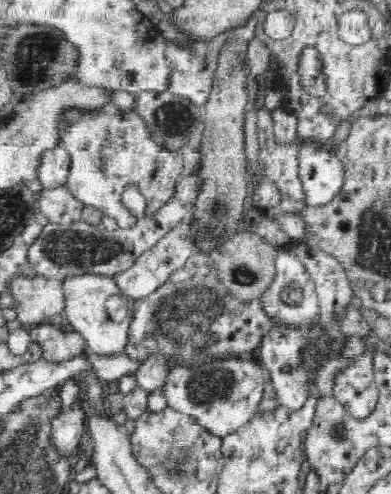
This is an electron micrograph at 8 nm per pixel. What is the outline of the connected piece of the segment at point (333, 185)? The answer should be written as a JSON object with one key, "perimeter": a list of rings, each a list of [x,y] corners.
{"perimeter":[[[316,140],[298,141],[298,179],[303,190],[305,205],[318,206],[340,190],[344,169],[337,157],[324,152]]]}

